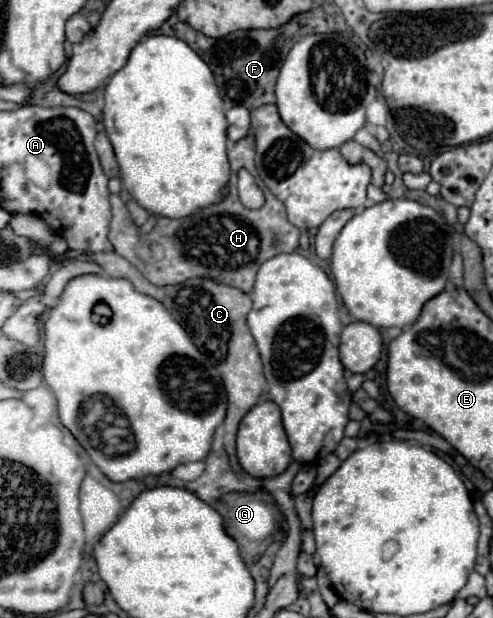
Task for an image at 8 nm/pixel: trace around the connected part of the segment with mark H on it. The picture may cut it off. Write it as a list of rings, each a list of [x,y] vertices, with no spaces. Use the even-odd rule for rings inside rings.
[[[245,136],[239,142],[233,142],[229,146],[229,162],[231,162],[231,184],[229,194],[223,202],[203,208],[201,212],[171,220],[171,218],[157,218],[153,232],[139,236],[137,226],[129,218],[127,206],[119,198],[119,194],[111,194],[111,226],[109,226],[109,242],[113,244],[113,250],[127,258],[151,284],[155,286],[173,286],[183,284],[189,278],[211,278],[219,284],[235,286],[245,294],[251,294],[255,274],[259,266],[283,252],[295,252],[299,248],[299,236],[301,230],[287,222],[285,206],[279,202],[267,186],[261,182],[257,170],[255,170],[255,140],[253,136]],[[239,168],[247,168],[257,184],[265,192],[265,204],[259,210],[249,210],[239,202],[237,196],[237,172]]]

